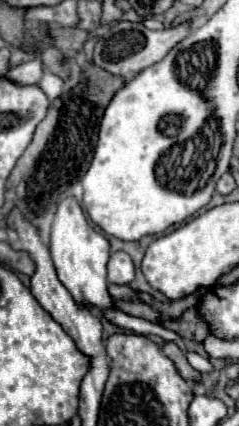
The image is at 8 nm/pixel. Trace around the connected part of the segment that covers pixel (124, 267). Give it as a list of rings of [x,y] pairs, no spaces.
[[[113,252],[107,264],[107,280],[111,284],[129,284],[135,280],[135,264],[127,252]]]

